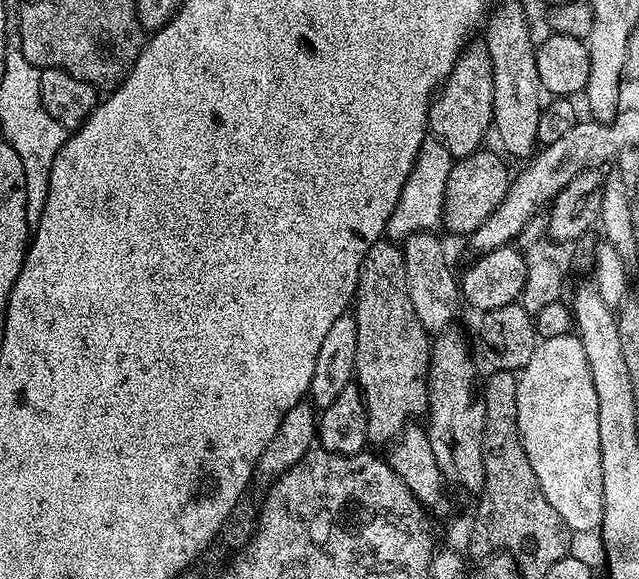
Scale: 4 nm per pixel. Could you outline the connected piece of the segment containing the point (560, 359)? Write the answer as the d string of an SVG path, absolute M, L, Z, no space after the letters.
M555 337L543 339L537 344L530 363L519 370L518 383L518 431L522 435L522 447L526 447L526 459L538 475L542 495L546 495L550 507L562 515L573 534L599 530L600 517L604 514L602 503L602 451L600 450L598 425L598 395L594 395L594 379L590 379L590 363L586 363L586 351L579 337Z

